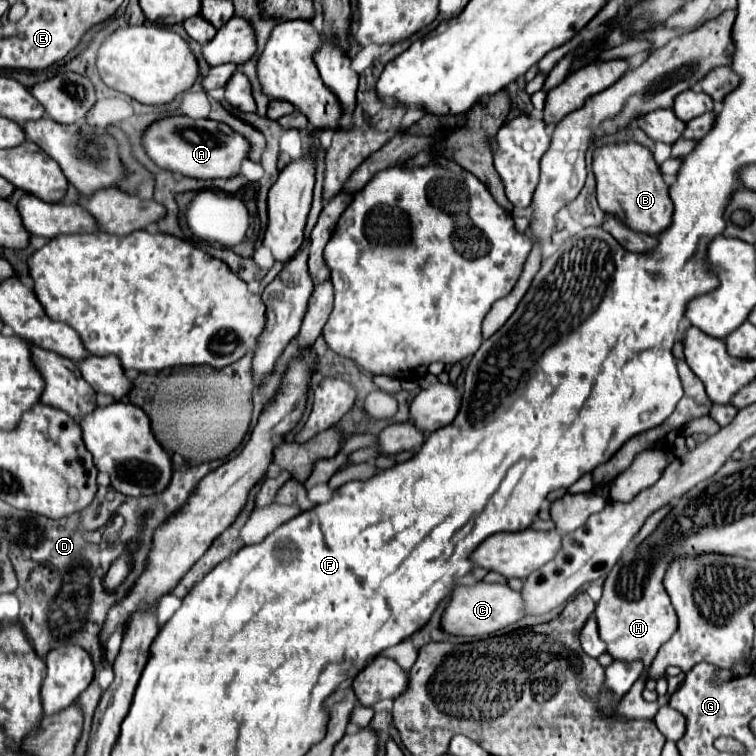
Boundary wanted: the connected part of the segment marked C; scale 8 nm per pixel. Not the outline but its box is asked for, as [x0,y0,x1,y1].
[441,582,525,636]

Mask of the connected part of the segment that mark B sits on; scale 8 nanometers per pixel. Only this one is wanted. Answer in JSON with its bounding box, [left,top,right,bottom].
[593,142,673,236]

